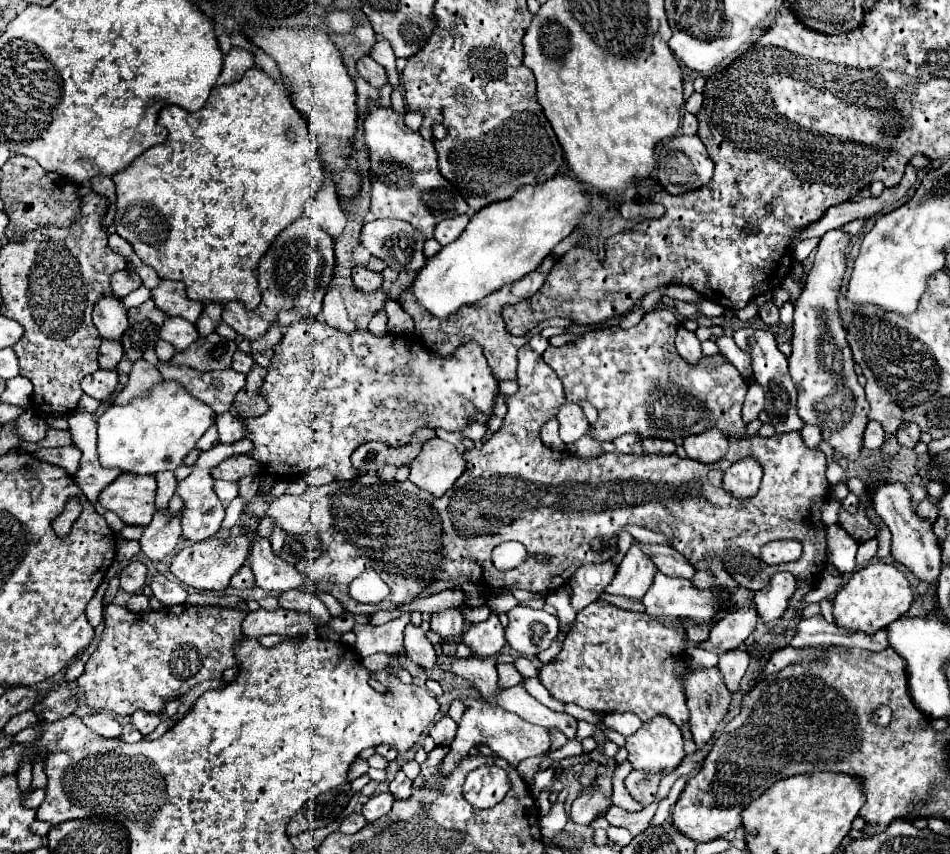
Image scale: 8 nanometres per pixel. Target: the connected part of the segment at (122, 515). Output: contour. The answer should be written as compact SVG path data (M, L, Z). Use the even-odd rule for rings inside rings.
M122 474L100 494L100 504L114 512L124 524L148 526L156 512L156 478L140 478L136 474Z

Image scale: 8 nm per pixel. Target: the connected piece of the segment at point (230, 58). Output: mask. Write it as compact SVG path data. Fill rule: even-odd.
M232 48L230 54L224 58L224 68L220 72L218 84L234 84L242 78L246 70L254 66L254 54L244 48Z

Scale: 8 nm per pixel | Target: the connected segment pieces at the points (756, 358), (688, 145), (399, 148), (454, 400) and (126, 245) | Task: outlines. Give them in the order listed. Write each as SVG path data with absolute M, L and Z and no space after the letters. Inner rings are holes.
M744 328L744 330L738 332L736 342L752 358L754 378L756 378L756 382L760 382L764 386L764 392L766 392L766 414L770 414L770 416L774 414L770 418L770 422L774 424L776 432L782 434L782 432L800 430L804 426L804 422L800 422L800 416L796 412L796 386L794 386L794 382L790 378L790 372L788 372L788 358L778 350L776 336L766 330L766 348L760 348L762 342L764 342L764 332L762 330Z
M676 136L658 154L658 182L670 194L684 194L712 182L714 162L698 136Z
M372 106L368 116L364 118L364 142L370 150L370 180L372 180L372 200L370 212L376 218L400 218L408 220L412 226L422 230L426 238L434 238L434 228L458 214L468 212L468 204L460 196L460 192L440 174L438 170L438 154L432 142L424 140L420 132L412 132L404 124L404 116L398 114L392 106Z
M306 318L302 322L294 322L292 326L288 326L288 330L284 332L284 338L282 342L274 348L274 358L272 358L272 364L268 368L268 374L264 378L264 384L262 384L262 390L260 390L266 400L268 400L268 412L264 416L258 416L258 418L250 418L246 420L246 428L248 428L248 440L254 442L254 448L252 448L252 456L262 464L262 472L264 474L272 474L272 476L300 476L308 470L314 470L314 468L326 468L334 474L334 480L350 480L354 478L358 472L352 468L350 464L350 456L352 452L370 442L370 440L378 440L382 444L388 444L388 446L404 446L412 440L412 434L418 430L418 428L444 428L444 430L464 430L470 422L482 422L486 424L494 412L494 404L496 404L496 398L500 396L500 382L494 378L492 374L492 368L488 366L488 360L484 358L480 346L476 344L464 344L458 348L456 356L452 358L440 358L436 356L434 352L426 350L426 346L418 340L416 334L410 334L410 336L396 336L396 334L386 334L384 338L376 338L374 334L370 332L352 332L352 334L346 334L346 332L340 332L336 328L330 328L328 324L320 322L318 318Z
M110 234L110 238L108 238L108 244L110 244L110 248L116 252L116 254L120 254L120 256L124 256L124 258L128 258L128 256L132 256L134 254L134 248L132 248L132 244L128 242L128 240L124 240L120 234Z

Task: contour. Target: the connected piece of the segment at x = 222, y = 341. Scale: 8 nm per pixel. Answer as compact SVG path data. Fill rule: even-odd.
M210 334L206 338L198 338L188 350L178 352L168 360L174 366L188 366L196 372L212 372L212 370L228 370L232 366L234 340L222 338L220 334Z

